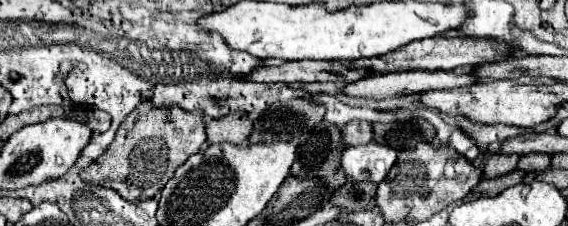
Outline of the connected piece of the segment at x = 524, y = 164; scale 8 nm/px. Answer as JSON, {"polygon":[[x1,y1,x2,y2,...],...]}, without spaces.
{"polygon":[[530,153,530,155,526,155,526,157,522,157,522,159,518,161,518,167,516,167,516,169,524,171,524,173,536,173,538,169,544,171,544,169,548,169,548,167,550,167,550,155]]}

